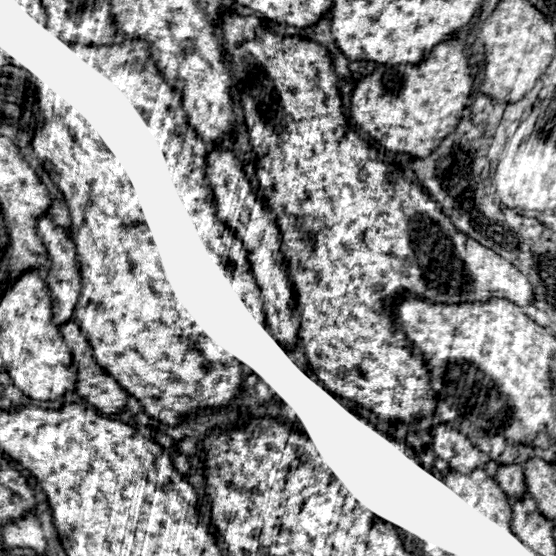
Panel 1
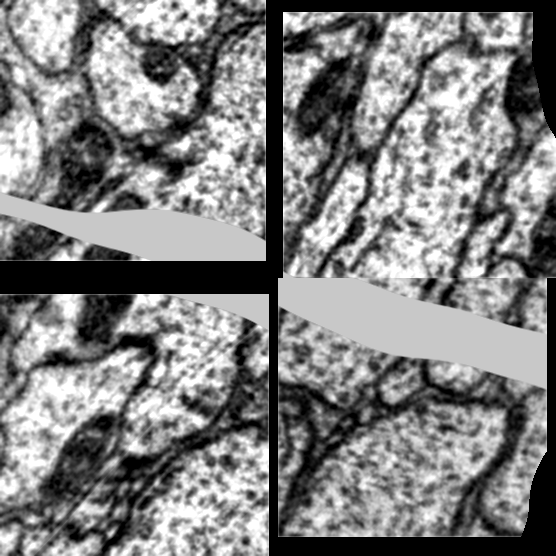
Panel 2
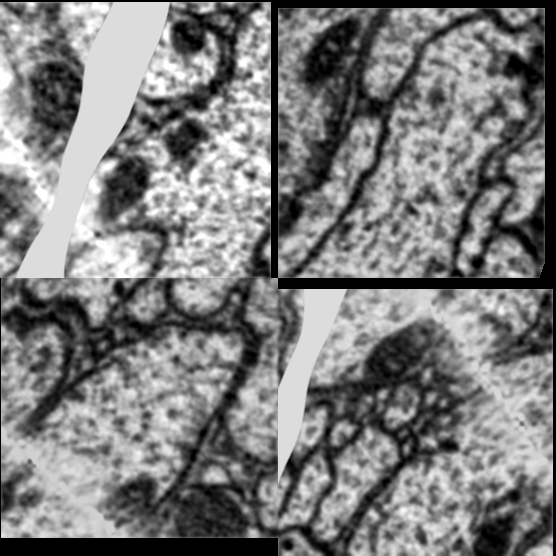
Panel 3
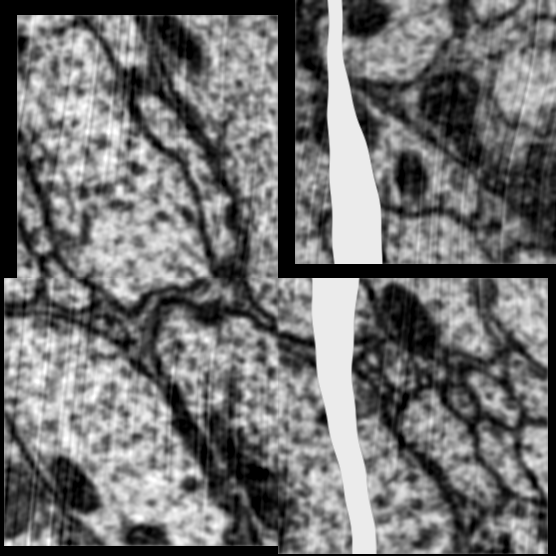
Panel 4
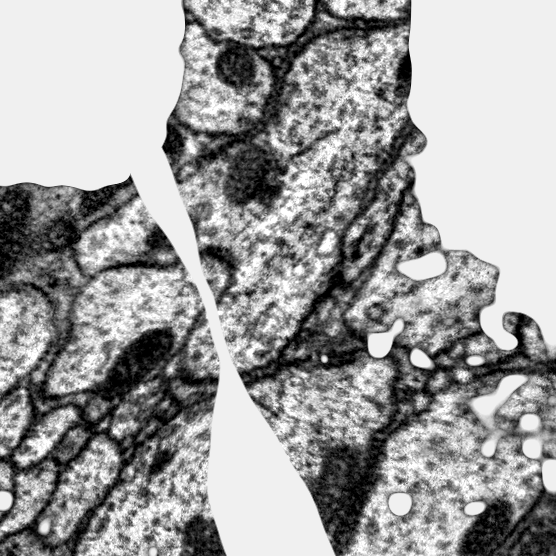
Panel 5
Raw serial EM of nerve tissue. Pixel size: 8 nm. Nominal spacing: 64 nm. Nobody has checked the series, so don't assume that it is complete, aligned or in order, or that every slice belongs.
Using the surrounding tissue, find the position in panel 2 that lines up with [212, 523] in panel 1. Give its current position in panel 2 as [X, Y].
[290, 502]

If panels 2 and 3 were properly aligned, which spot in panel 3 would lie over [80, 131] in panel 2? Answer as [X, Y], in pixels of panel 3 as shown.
[52, 75]

